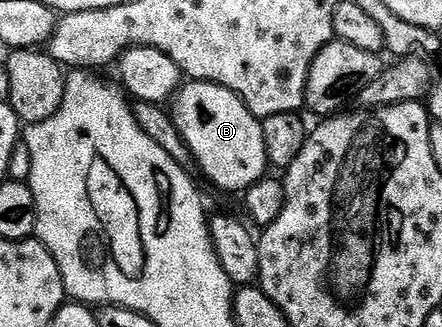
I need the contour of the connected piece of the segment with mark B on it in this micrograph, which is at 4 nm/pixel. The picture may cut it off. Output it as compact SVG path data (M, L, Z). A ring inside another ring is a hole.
M192 80L176 93L170 111L187 151L210 183L217 184L224 192L240 194L265 179L264 171L269 171L270 165L260 120L233 92L205 80Z

